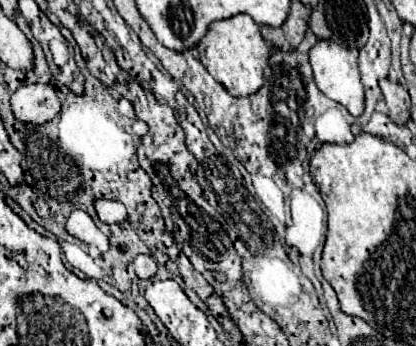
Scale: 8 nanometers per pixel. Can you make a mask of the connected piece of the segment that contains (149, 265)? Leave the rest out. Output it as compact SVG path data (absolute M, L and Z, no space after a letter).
M137 256L133 264L135 264L135 272L139 278L151 278L157 272L157 262L151 256Z

